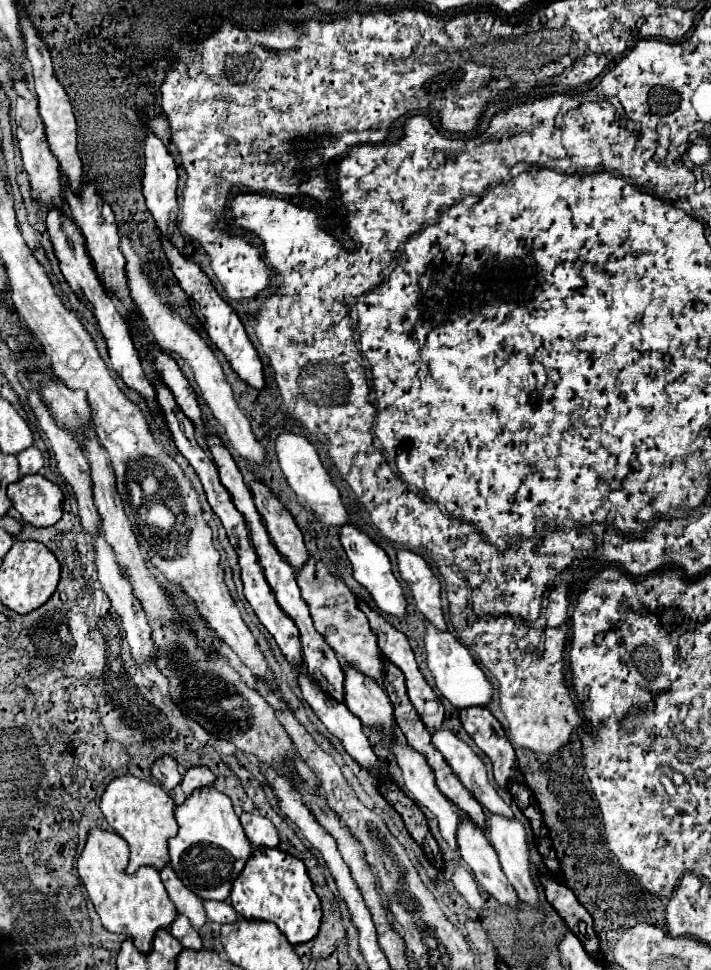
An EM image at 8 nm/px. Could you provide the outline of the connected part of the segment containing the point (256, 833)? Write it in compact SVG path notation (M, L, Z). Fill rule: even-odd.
M242 813L240 823L246 831L246 837L256 849L252 851L244 871L236 877L232 885L230 891L232 907L246 919L264 919L264 921L268 919L276 923L292 945L310 941L312 937L316 937L320 929L322 909L320 899L312 889L304 863L292 857L290 853L278 849L278 831L266 817Z

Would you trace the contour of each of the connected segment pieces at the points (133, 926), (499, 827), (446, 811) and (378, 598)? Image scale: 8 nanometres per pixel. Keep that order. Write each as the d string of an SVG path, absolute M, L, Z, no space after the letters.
M92 829L88 833L86 845L78 857L78 875L88 891L88 897L108 931L130 937L136 949L148 953L154 933L162 927L170 927L174 921L176 907L172 907L158 871L152 871L152 867L140 867L136 875L126 875L126 865L128 845L120 835L106 829Z
M488 815L488 839L500 857L502 871L512 887L518 891L518 899L528 907L538 909L538 889L530 873L530 849L526 831L520 821L500 815Z
M388 737L388 739L384 739L384 741L388 741L388 749L390 749L390 751L396 755L396 759L398 759L398 765L400 765L400 769L402 769L402 775L404 775L404 785L406 785L408 793L410 793L410 795L412 795L412 797L420 803L420 805L428 807L428 809L436 815L436 819L438 819L438 827L440 827L442 837L446 839L446 843L450 845L450 849L458 851L456 831L458 831L458 827L460 827L460 815L458 815L456 807L452 805L452 801L450 801L450 799L446 799L446 797L442 795L442 791L438 789L438 785L434 783L434 773L430 771L430 767L428 767L428 763L426 763L426 759L424 759L418 751L414 751L412 747L398 743L398 739Z
M344 525L340 527L340 543L354 567L354 579L372 595L376 607L380 611L386 611L388 615L396 617L396 619L404 619L406 617L406 597L404 597L404 591L400 587L400 583L396 581L396 577L392 575L392 569L390 569L390 559L388 555L384 553L384 549L380 549L368 535L364 535L362 531L358 531L356 527L352 525Z

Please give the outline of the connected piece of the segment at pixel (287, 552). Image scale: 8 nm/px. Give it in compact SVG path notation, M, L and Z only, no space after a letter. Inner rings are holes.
M250 481L250 491L254 495L254 505L264 519L264 525L274 547L296 571L300 571L304 563L308 563L310 553L304 547L302 533L296 527L292 515L260 481Z

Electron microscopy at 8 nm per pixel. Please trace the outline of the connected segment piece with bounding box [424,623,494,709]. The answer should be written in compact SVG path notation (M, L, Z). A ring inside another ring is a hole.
M426 623L426 653L428 653L428 669L434 675L436 687L440 693L456 707L488 707L492 701L492 683L484 675L484 671L478 667L478 663L472 659L468 649L448 631L438 631L430 623Z

